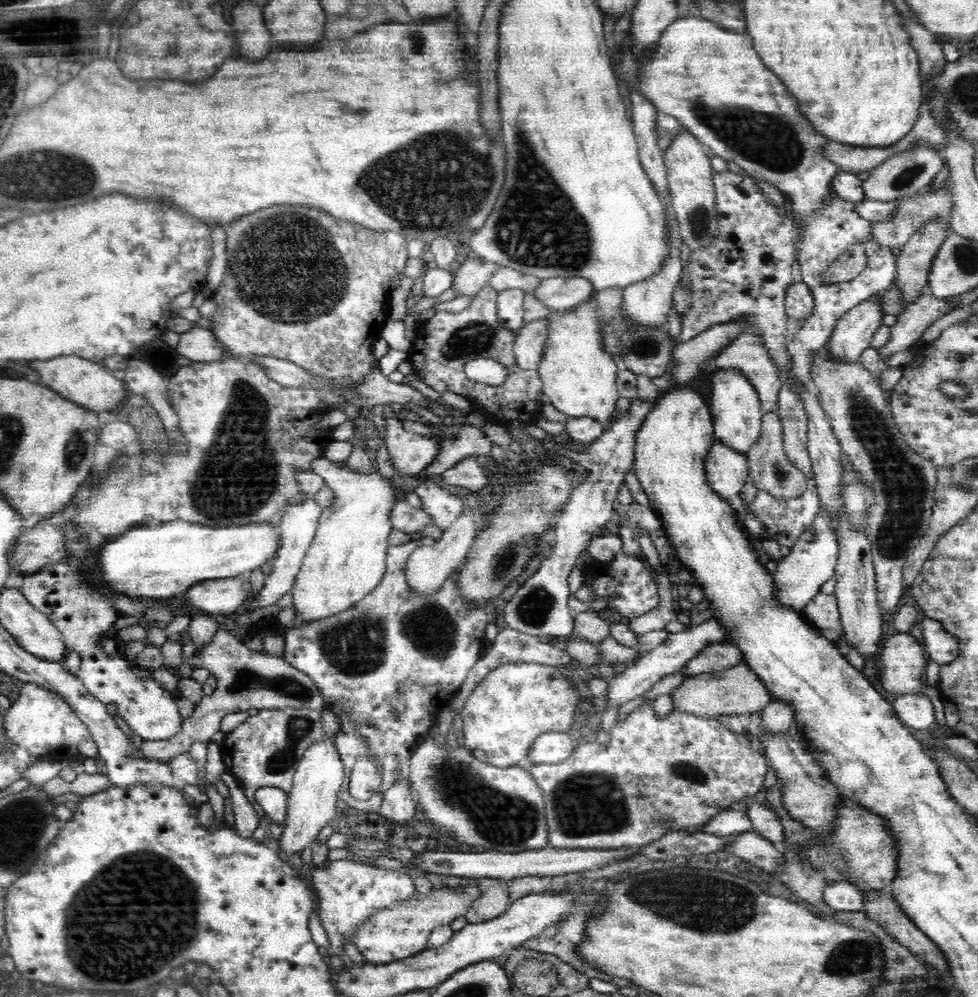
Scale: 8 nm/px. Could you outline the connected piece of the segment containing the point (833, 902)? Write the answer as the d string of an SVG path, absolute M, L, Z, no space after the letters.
M849 881L827 885L822 898L829 911L862 912L862 893L858 892L858 885Z

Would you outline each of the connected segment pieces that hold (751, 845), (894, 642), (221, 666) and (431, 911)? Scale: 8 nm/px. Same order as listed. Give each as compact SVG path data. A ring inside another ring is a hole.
M754 830L736 834L735 839L727 844L725 850L767 872L776 872L778 864L783 864L783 868L785 866L783 853L776 850L770 840Z
M896 633L884 642L884 648L880 650L880 656L876 659L876 672L870 674L876 685L891 698L902 694L918 694L930 697L934 704L936 722L945 726L944 706L941 698L934 686L928 686L922 683L922 674L927 667L928 656L925 647L920 645L920 641L910 635L910 633Z
M218 629L216 636L200 654L187 660L192 668L208 668L216 677L217 687L212 694L202 698L196 705L192 716L183 721L174 736L166 740L143 739L138 750L148 761L169 761L178 754L186 752L193 742L208 743L212 735L220 730L220 722L230 712L256 709L309 709L320 711L325 709L322 692L318 691L314 681L306 673L290 666L284 656L268 655L266 651L254 651L244 641L236 639L235 633Z
M480 884L464 886L462 890L454 890L450 886L448 890L434 890L428 894L416 892L414 896L407 897L406 901L395 902L386 909L371 914L358 929L352 938L354 944L368 960L369 964L386 964L408 959L427 949L428 934L440 926L450 924L454 918L462 918L464 912L470 910L474 900L481 895Z

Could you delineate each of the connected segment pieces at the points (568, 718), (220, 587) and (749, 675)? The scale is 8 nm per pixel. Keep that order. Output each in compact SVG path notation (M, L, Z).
M512 661L494 668L474 690L472 694L468 696L466 700L466 705L464 706L463 712L460 713L462 722L464 722L464 748L468 749L474 758L485 762L486 764L491 764L500 768L518 765L520 760L524 760L529 755L530 747L533 746L533 742L542 734L547 732L566 732L566 730L572 730L572 722L574 722L574 710L578 706L578 690L571 684L560 671L558 671L555 666L544 666L542 663L534 662L522 662L522 661Z
M235 576L229 579L207 580L193 584L183 596L189 606L212 614L229 614L244 606L252 586L249 577Z
M744 662L721 671L700 673L688 678L669 695L674 703L674 710L715 719L726 715L752 718L773 700L757 673Z

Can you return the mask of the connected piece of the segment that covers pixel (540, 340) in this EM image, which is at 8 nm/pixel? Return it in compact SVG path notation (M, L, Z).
M537 319L516 332L513 351L517 362L517 368L521 370L534 370L538 368L545 347L547 319Z

